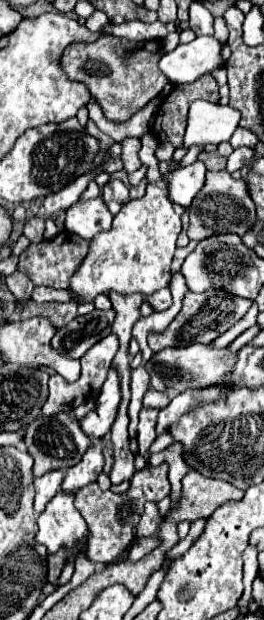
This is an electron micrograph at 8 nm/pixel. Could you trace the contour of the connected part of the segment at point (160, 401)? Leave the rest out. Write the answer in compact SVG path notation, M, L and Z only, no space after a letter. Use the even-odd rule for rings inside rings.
M149 386L149 390L145 392L143 398L143 406L151 406L151 408L165 408L171 402L171 398L163 392L157 392L153 386Z

